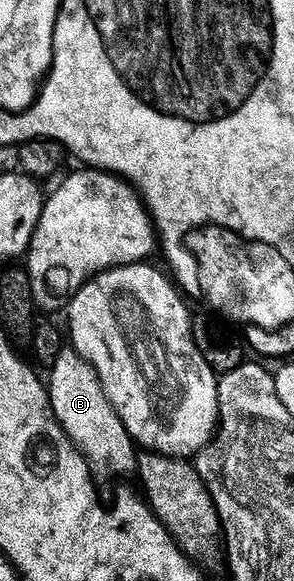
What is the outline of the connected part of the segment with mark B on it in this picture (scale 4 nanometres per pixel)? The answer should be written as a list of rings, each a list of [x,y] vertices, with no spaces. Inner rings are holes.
[[[64,348],[54,365],[49,367],[48,374],[50,407],[62,430],[74,441],[74,447],[86,457],[87,462],[99,475],[133,475],[138,468],[139,451],[128,436],[124,424],[116,416],[108,396],[104,396],[102,385],[90,363],[73,348]]]

